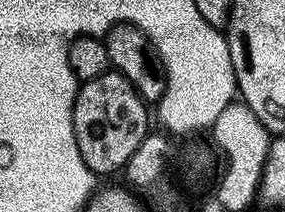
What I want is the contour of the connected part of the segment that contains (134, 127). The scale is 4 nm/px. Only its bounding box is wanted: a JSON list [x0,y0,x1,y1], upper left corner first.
[74,69,152,176]

